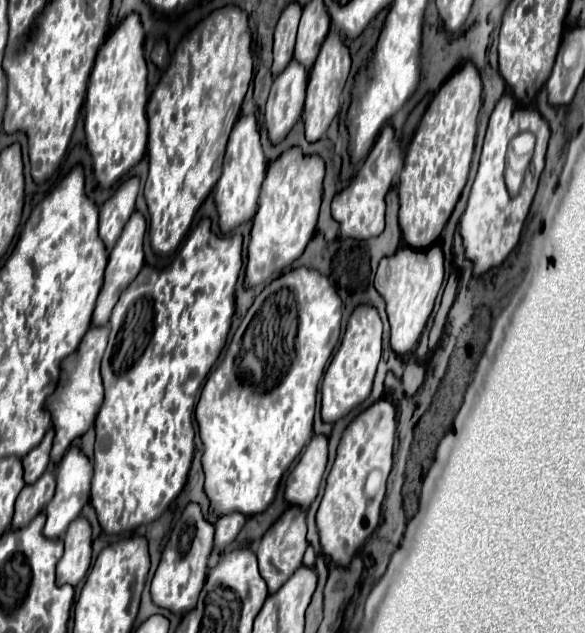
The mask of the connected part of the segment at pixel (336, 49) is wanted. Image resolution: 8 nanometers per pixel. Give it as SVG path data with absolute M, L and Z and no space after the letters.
M330 33L320 49L320 55L310 71L310 81L308 81L308 91L306 91L306 105L304 105L304 125L306 125L306 141L314 143L318 141L326 129L330 127L332 119L340 111L340 93L344 89L344 83L350 73L350 53L348 47L340 41L336 33Z

